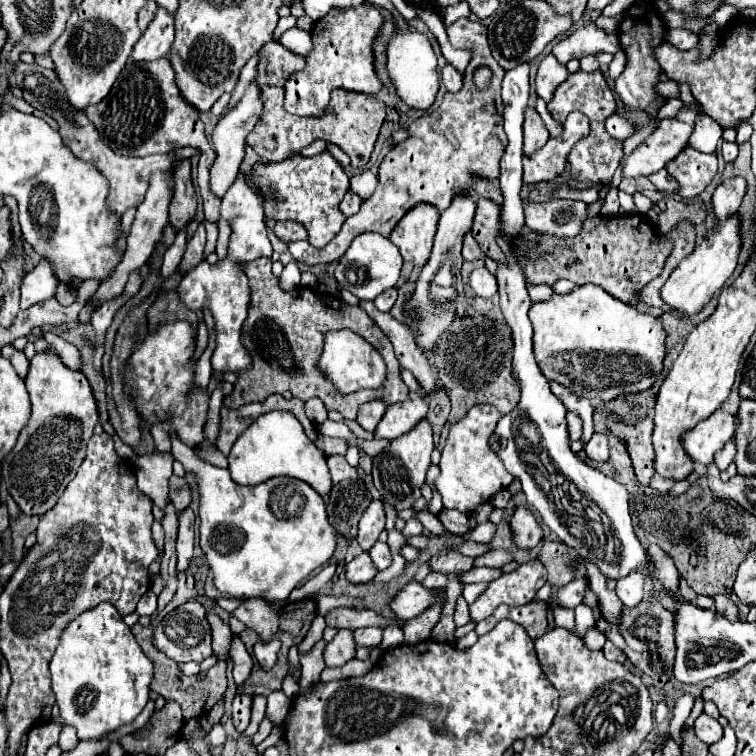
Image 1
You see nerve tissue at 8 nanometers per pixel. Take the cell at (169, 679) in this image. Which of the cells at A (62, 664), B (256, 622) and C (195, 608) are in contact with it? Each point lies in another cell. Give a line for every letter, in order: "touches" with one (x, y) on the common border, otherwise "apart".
A: touches (146, 656)
B: apart
C: touches (160, 651)

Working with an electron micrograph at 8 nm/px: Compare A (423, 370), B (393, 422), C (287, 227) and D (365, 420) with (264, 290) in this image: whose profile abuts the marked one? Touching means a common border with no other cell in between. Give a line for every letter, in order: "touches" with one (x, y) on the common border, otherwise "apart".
A: touches (383, 333)
B: touches (404, 399)
C: apart
D: touches (365, 402)

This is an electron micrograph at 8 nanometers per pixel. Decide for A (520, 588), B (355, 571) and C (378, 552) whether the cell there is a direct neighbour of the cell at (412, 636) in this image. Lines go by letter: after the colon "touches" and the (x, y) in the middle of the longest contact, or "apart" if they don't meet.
A: apart
B: apart
C: apart

